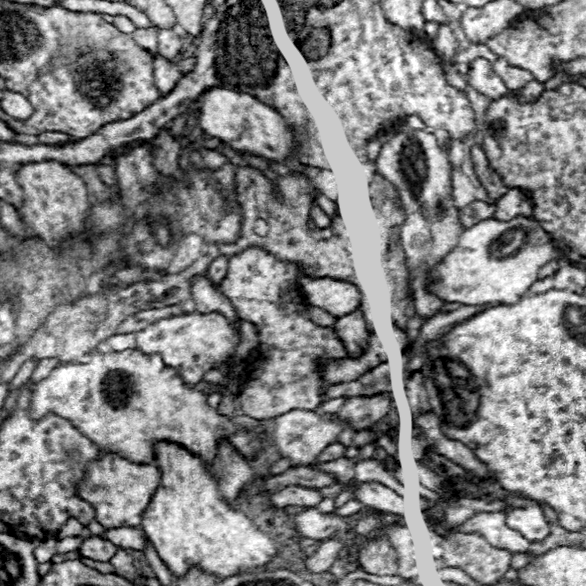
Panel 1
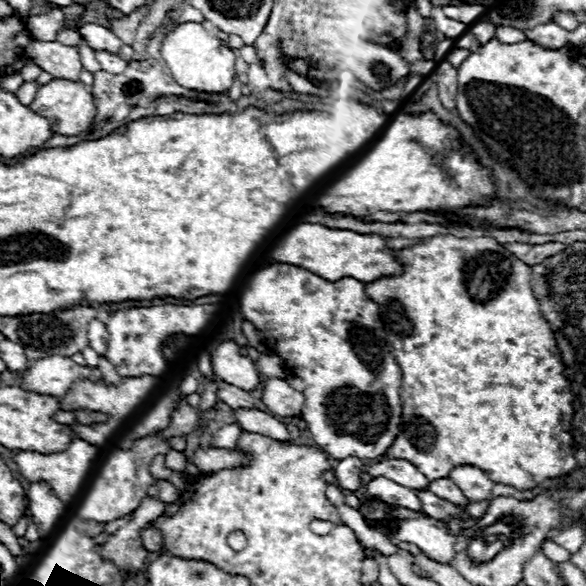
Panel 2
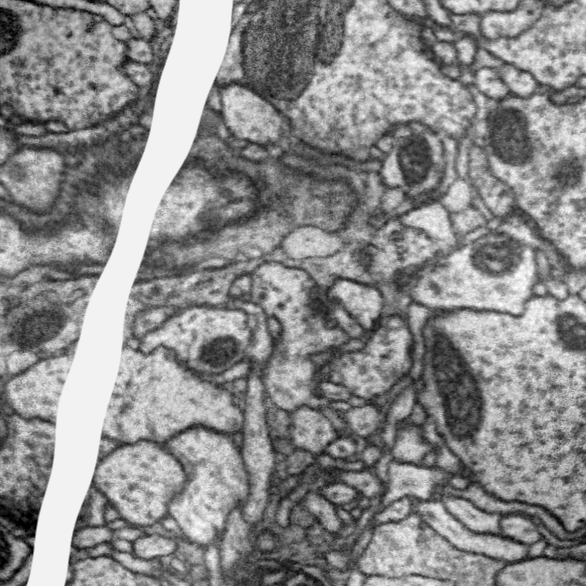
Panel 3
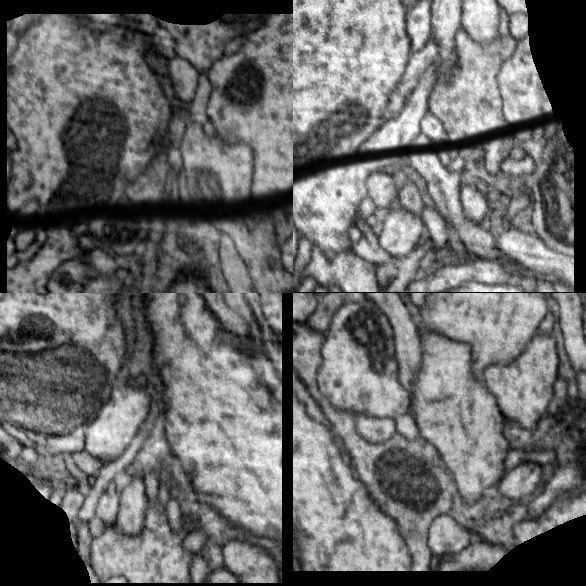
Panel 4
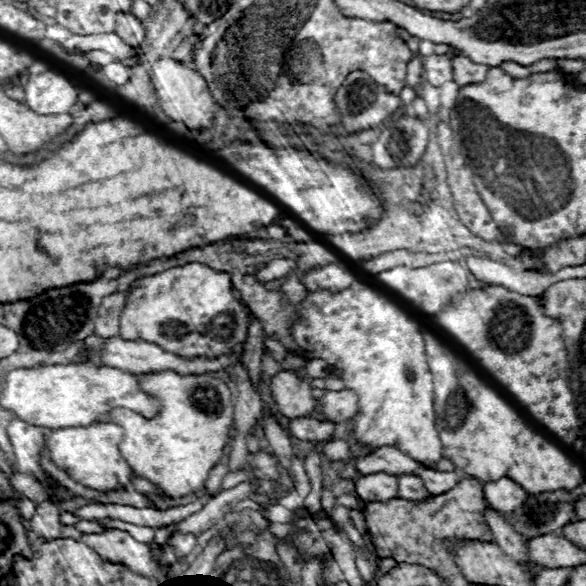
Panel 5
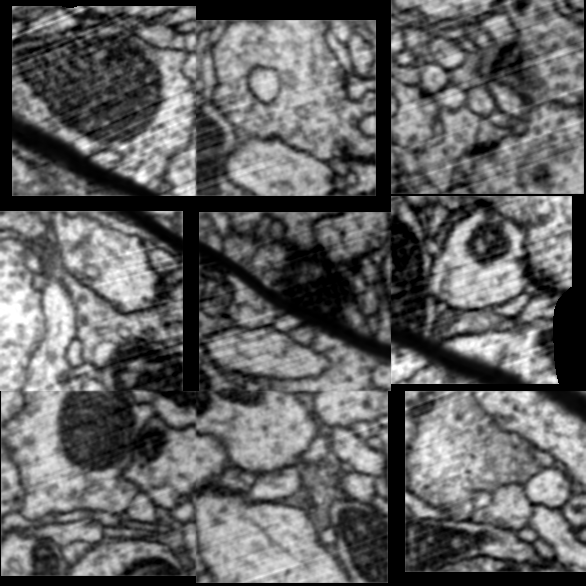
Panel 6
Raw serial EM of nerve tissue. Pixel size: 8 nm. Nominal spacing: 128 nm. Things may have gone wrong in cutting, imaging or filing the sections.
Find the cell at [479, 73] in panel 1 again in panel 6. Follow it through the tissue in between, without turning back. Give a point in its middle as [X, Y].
[479, 99]

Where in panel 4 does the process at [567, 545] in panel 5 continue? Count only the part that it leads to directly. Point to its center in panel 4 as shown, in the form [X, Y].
[446, 19]

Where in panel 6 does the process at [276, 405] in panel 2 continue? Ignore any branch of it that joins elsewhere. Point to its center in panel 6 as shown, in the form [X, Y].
[405, 362]

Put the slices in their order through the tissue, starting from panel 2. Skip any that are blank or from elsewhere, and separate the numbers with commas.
2, 5, 4, 3, 1, 6

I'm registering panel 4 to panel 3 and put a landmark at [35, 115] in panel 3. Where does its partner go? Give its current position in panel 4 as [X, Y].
[203, 569]

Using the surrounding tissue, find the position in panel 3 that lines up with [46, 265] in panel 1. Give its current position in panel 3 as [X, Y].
[43, 259]

